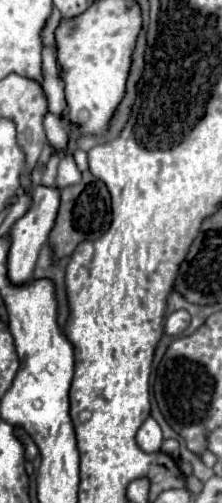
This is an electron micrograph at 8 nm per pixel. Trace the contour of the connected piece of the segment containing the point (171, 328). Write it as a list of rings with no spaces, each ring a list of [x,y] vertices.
[[[180,309],[180,311],[174,311],[174,313],[166,319],[164,333],[176,337],[176,335],[180,335],[188,325],[190,325],[190,313],[188,313],[186,309]]]

